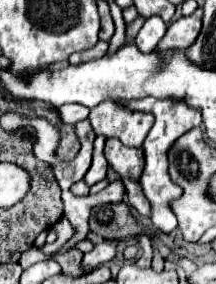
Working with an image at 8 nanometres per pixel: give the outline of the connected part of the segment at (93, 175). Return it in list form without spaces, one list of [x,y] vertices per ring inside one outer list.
[[[99,135],[99,137],[95,139],[93,163],[91,163],[89,171],[87,171],[87,173],[85,173],[85,177],[83,177],[83,181],[85,181],[89,187],[91,187],[91,185],[95,185],[97,181],[105,179],[105,173],[107,173],[107,161],[105,161],[105,157],[103,157],[103,147],[105,147],[105,137],[103,137],[103,135]]]

